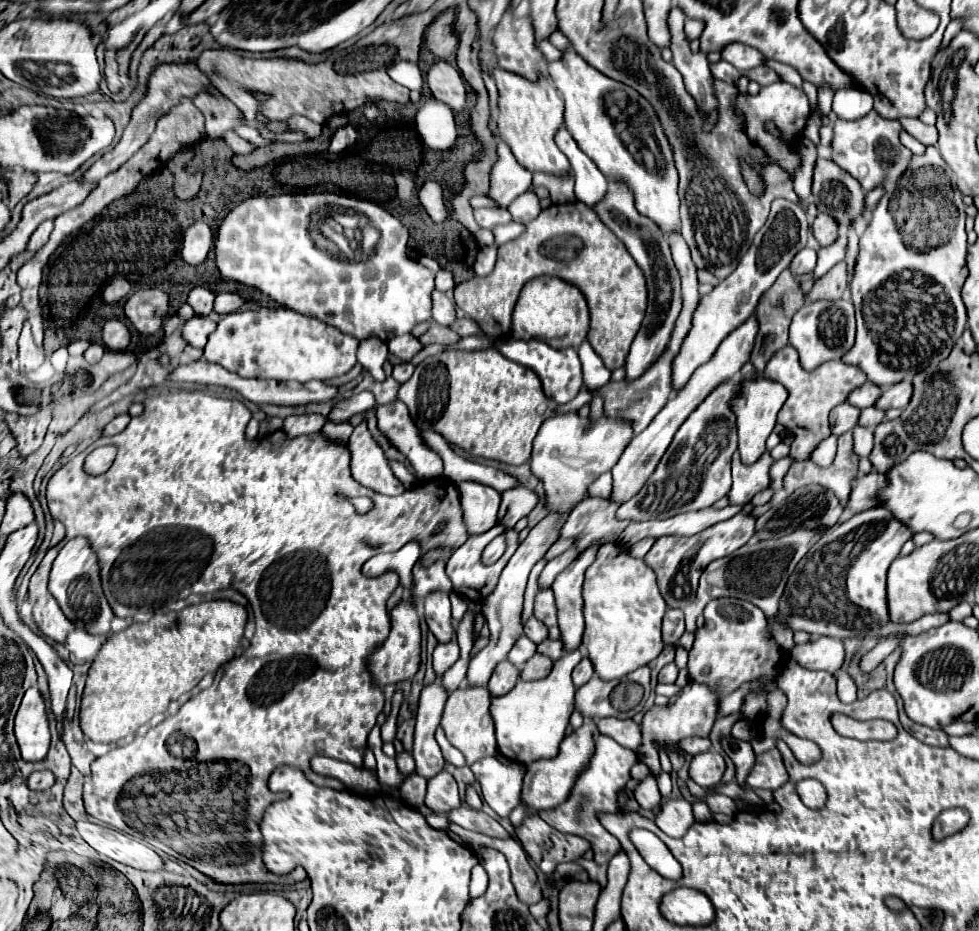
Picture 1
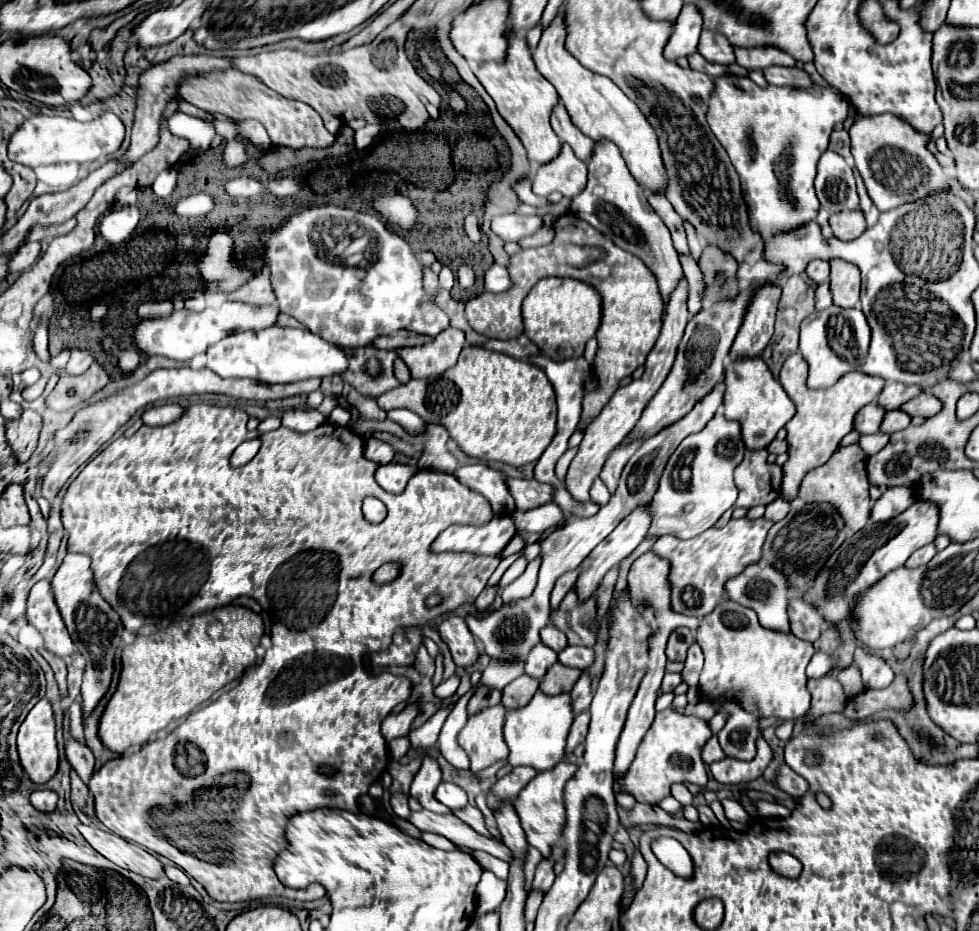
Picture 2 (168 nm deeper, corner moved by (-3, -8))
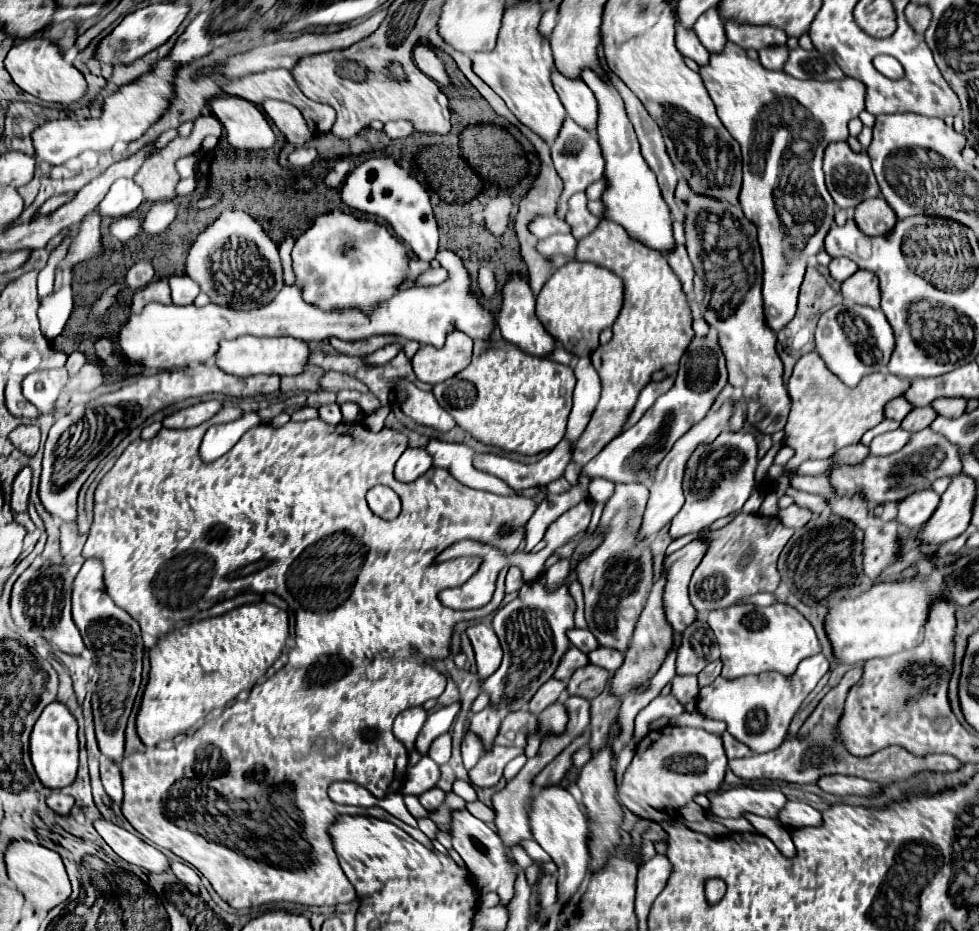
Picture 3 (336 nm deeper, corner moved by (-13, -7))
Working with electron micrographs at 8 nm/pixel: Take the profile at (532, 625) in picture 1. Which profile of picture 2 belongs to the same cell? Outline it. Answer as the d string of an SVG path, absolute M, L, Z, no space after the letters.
M548 624L546 628L542 628L540 640L542 640L542 644L546 644L548 648L554 648L554 652L560 652L560 650L566 646L566 636L562 636L562 632L560 632L558 628L550 626L550 624Z

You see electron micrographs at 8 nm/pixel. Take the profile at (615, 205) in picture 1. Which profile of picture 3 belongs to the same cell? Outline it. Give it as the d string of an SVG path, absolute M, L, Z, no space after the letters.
M584 69L582 79L598 99L598 111L600 111L600 115L598 115L598 141L602 147L602 155L606 159L604 177L608 179L608 189L602 197L602 201L608 207L606 219L620 223L634 239L642 241L644 245L648 245L660 253L666 253L674 247L670 209L660 195L656 175L650 171L644 157L640 155L640 145L638 145L634 127L626 115L624 99L620 97L620 93L610 83L596 79L594 71Z

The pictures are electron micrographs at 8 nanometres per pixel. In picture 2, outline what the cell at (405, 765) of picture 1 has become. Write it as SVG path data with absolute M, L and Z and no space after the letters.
M396 792L390 796L390 806L392 806L392 812L398 814L400 818L410 818L410 808L408 808L408 794L404 792Z

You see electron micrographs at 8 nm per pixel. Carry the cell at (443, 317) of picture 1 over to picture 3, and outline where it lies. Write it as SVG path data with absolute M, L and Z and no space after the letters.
M370 157L356 165L342 185L342 201L350 209L358 209L362 213L370 213L388 221L396 235L406 245L410 245L420 259L434 259L438 251L438 225L432 213L428 191L410 171L402 169L392 157Z

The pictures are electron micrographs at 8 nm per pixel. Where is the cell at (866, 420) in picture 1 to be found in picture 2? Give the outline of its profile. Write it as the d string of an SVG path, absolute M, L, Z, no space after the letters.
M890 410L890 412L886 412L886 416L884 416L882 424L880 424L880 432L894 434L894 432L904 430L908 424L910 424L910 416L908 414L904 414L900 410Z

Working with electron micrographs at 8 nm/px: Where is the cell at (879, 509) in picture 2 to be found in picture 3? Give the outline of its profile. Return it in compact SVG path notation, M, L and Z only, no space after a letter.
M932 489L916 491L914 495L898 503L898 521L908 529L922 527L932 517L932 511L936 511L938 503L940 495L934 493Z

